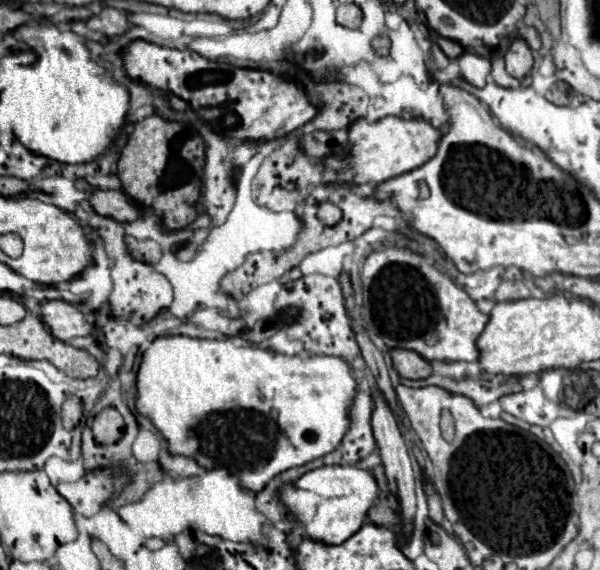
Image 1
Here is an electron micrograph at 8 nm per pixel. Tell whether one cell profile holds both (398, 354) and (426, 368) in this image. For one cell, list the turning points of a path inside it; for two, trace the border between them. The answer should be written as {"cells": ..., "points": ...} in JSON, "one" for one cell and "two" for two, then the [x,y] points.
{"cells":"one","points":[[413,358]]}

